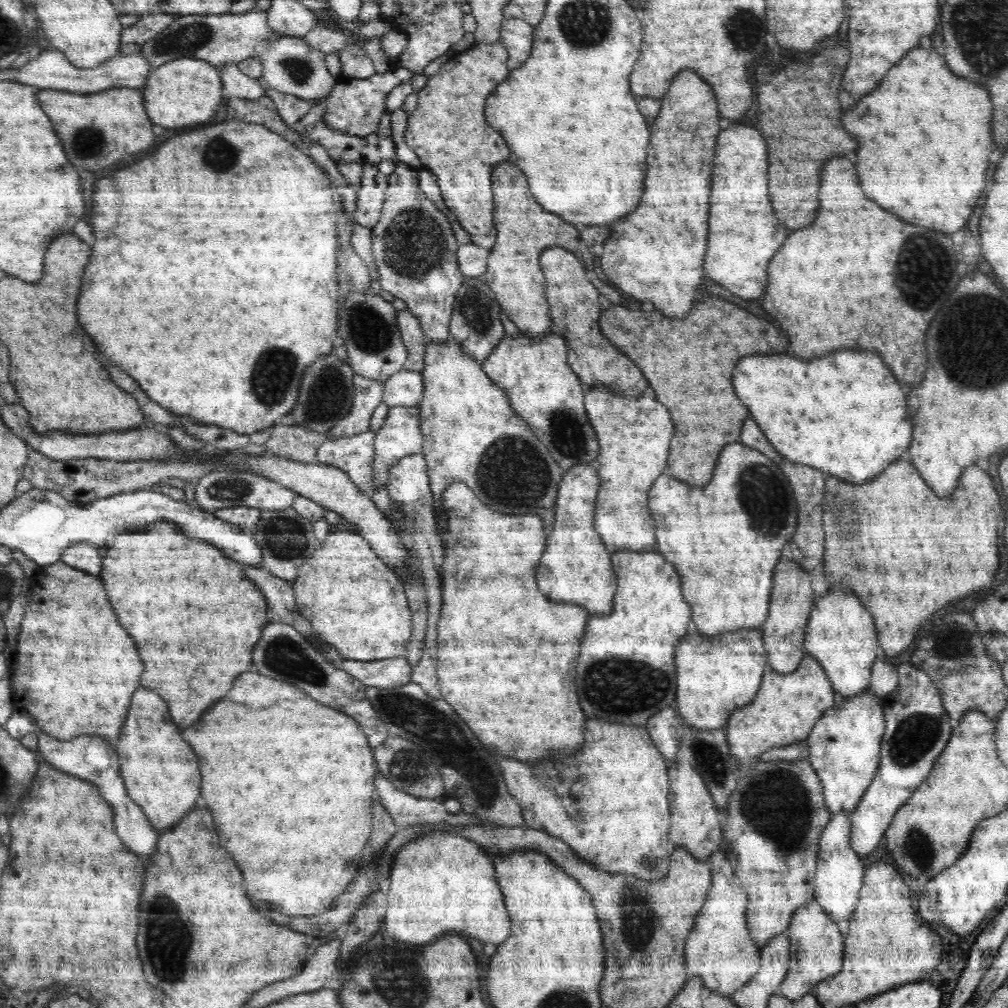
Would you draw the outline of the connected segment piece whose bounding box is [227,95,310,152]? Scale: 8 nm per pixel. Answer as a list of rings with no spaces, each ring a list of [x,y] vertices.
[[[268,96],[248,100],[247,98],[230,98],[227,103],[228,116],[234,119],[244,120],[246,123],[257,123],[270,129],[274,133],[285,137],[302,152],[309,146],[309,138],[302,137],[290,126],[286,125],[277,111],[274,101]]]

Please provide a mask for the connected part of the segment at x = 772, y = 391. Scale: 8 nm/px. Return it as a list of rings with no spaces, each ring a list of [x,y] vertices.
[[[840,350],[814,362],[790,356],[756,354],[738,362],[734,388],[764,436],[784,458],[812,466],[844,482],[859,484],[874,480],[910,448],[913,426],[908,418],[906,394],[876,354]]]

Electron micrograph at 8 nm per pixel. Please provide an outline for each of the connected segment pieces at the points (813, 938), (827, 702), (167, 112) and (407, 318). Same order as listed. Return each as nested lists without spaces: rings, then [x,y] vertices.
[[[815,899],[794,910],[787,930],[790,939],[789,968],[778,990],[784,998],[800,1000],[806,994],[814,993],[818,982],[836,976],[842,970],[845,936],[840,933],[838,925],[830,918],[826,918],[826,913]]]
[[[806,654],[799,668],[792,674],[778,674],[768,670],[762,676],[754,700],[748,706],[742,706],[732,712],[726,730],[727,743],[732,761],[740,765],[741,770],[756,766],[760,756],[776,746],[809,740],[814,726],[826,710],[830,710],[837,700],[832,685],[816,659]]]
[[[178,58],[150,72],[142,89],[146,112],[154,124],[164,128],[190,126],[194,122],[208,122],[224,100],[220,69],[206,60]]]
[[[404,308],[399,311],[396,321],[398,321],[398,327],[400,327],[400,332],[407,348],[405,368],[422,371],[427,339],[423,333],[422,325],[420,325],[420,319]]]

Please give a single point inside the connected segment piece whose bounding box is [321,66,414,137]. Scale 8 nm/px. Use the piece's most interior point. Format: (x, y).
(355, 107)

